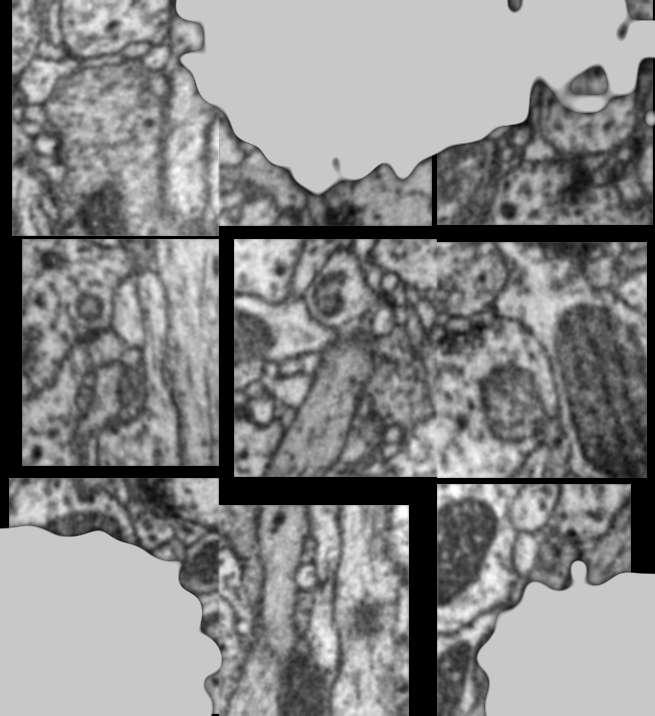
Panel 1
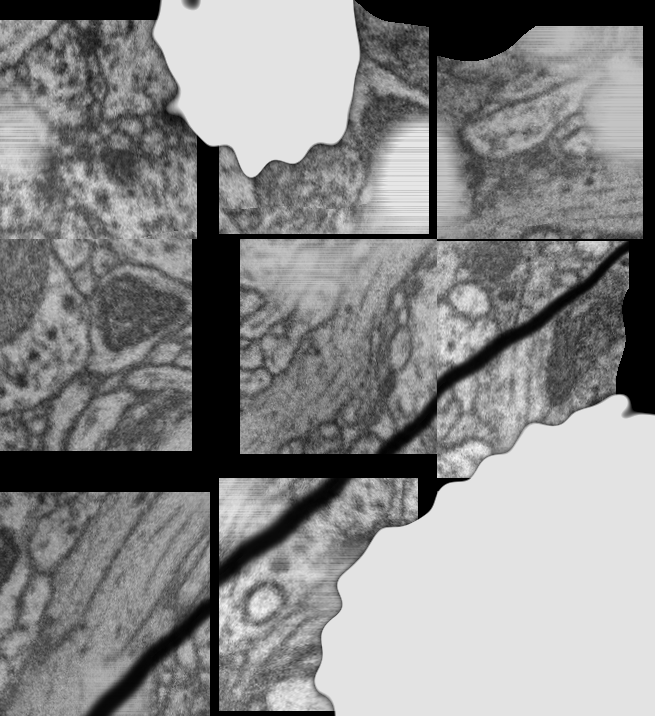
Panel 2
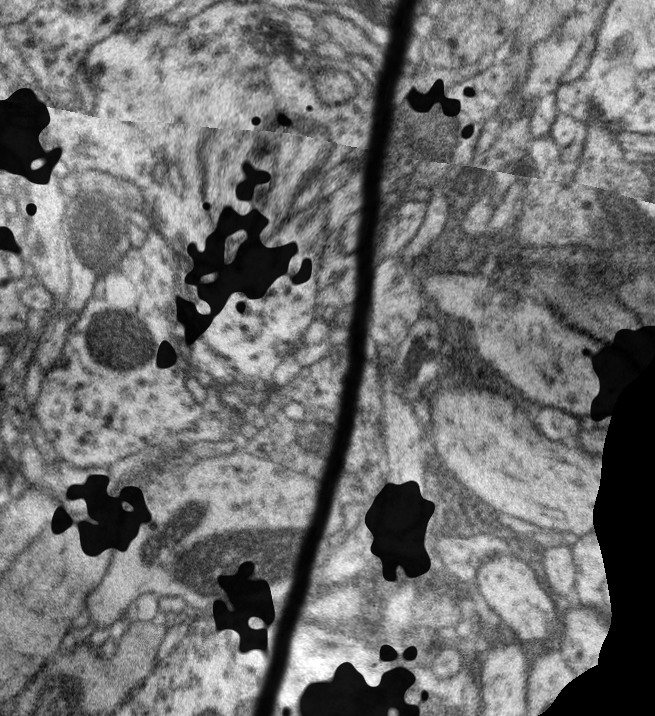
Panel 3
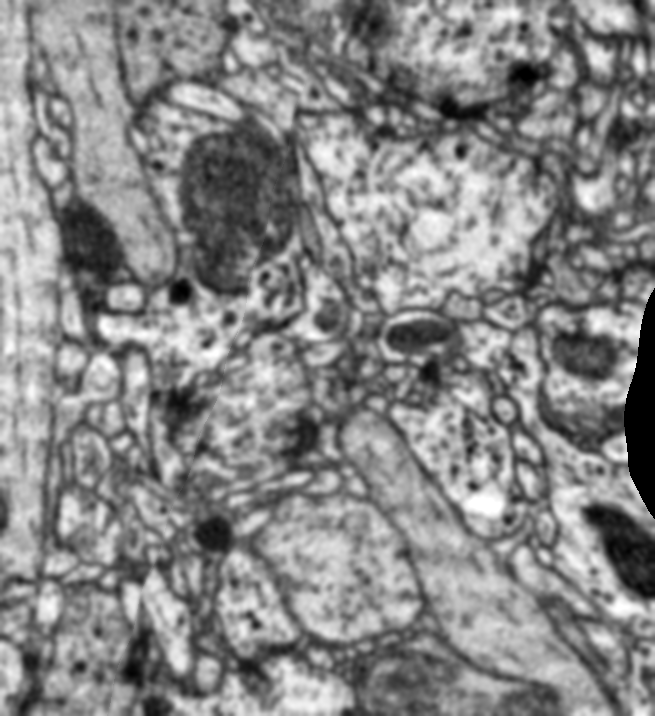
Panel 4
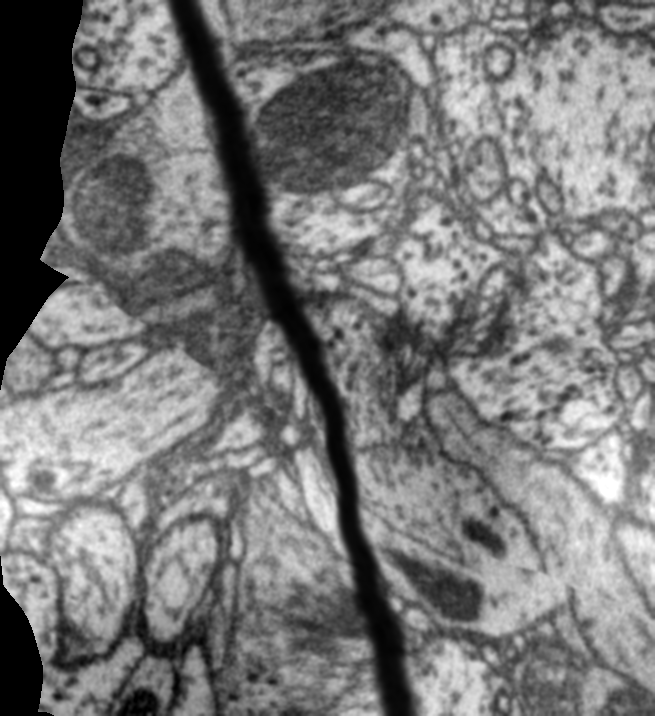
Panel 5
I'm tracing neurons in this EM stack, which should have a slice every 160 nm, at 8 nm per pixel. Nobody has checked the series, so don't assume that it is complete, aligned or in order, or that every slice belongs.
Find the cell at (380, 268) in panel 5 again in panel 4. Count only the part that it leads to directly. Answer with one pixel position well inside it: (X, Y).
(320, 355)

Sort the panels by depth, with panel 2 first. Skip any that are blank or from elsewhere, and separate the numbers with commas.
2, 1, 4, 5, 3

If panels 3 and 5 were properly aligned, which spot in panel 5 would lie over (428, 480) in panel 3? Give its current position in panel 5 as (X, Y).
(264, 390)

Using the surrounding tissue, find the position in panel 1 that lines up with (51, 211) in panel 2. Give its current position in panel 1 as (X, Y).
(284, 200)

